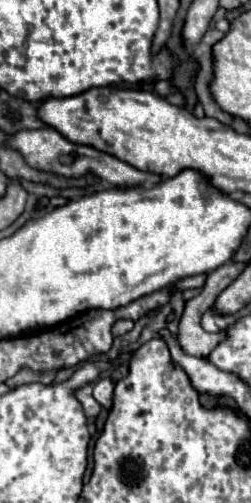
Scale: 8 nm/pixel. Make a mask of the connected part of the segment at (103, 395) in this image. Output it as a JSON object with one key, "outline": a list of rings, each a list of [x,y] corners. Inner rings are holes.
{"outline":[[[111,377],[99,379],[93,387],[93,397],[97,399],[97,403],[105,409],[111,409],[113,403],[113,393],[115,393],[115,381]]]}

